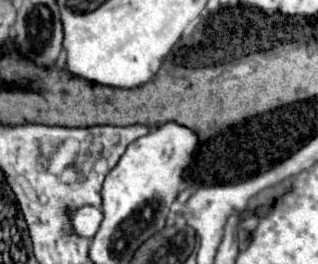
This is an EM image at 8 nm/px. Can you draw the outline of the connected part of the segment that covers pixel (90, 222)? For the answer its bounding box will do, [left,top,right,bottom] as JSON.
[69,206,103,238]

